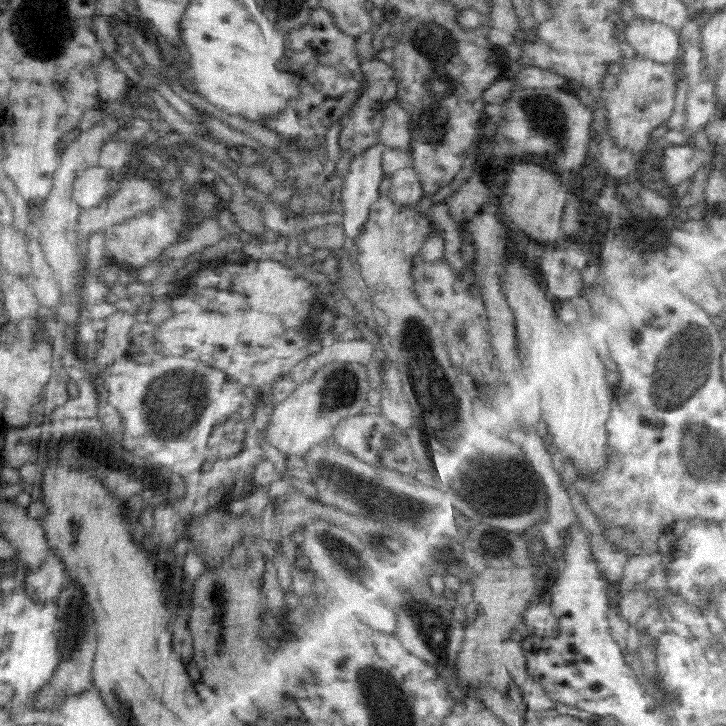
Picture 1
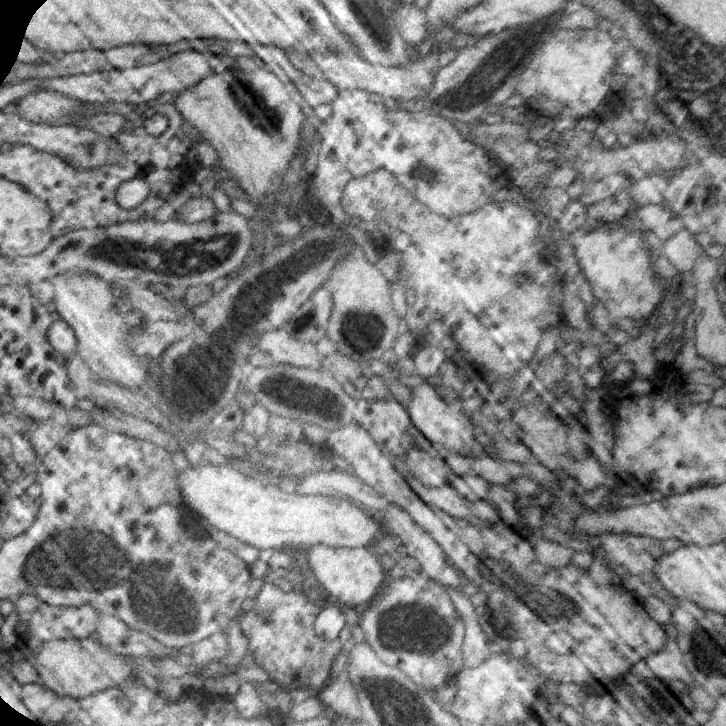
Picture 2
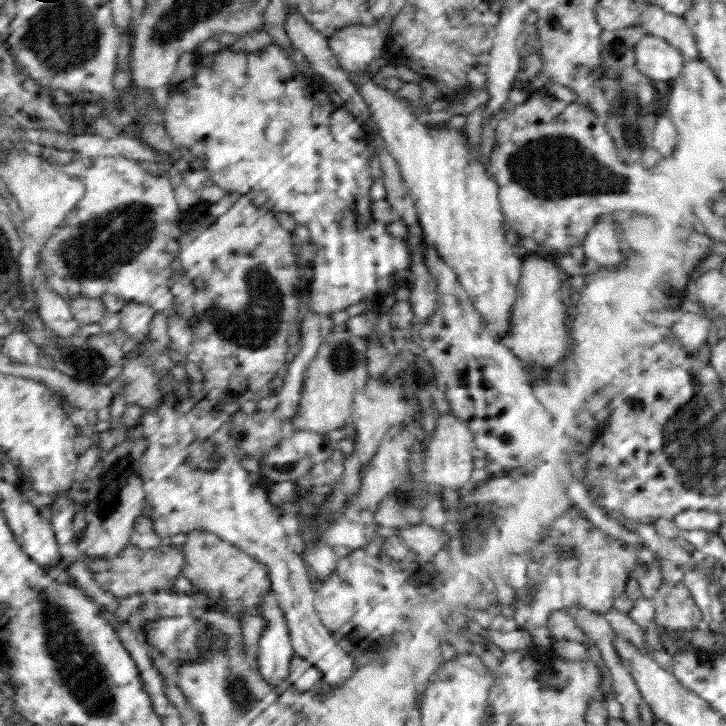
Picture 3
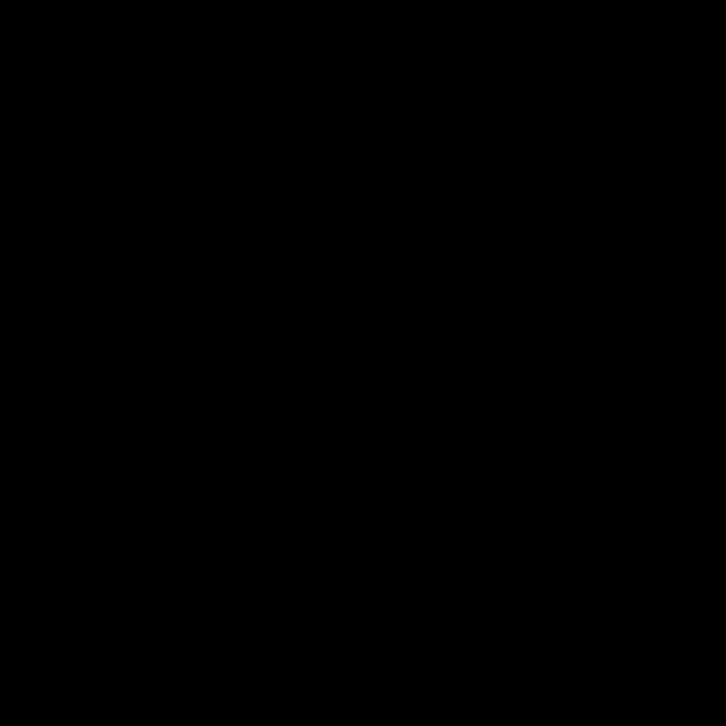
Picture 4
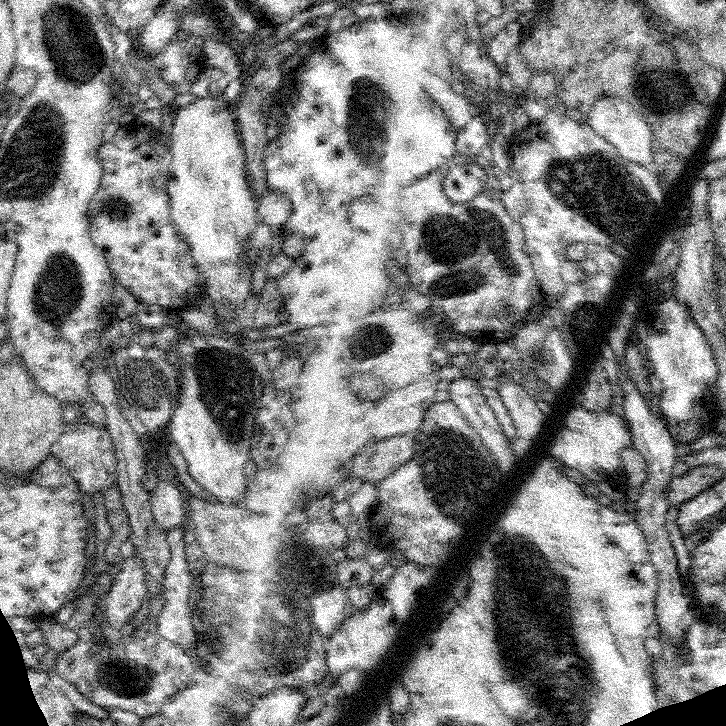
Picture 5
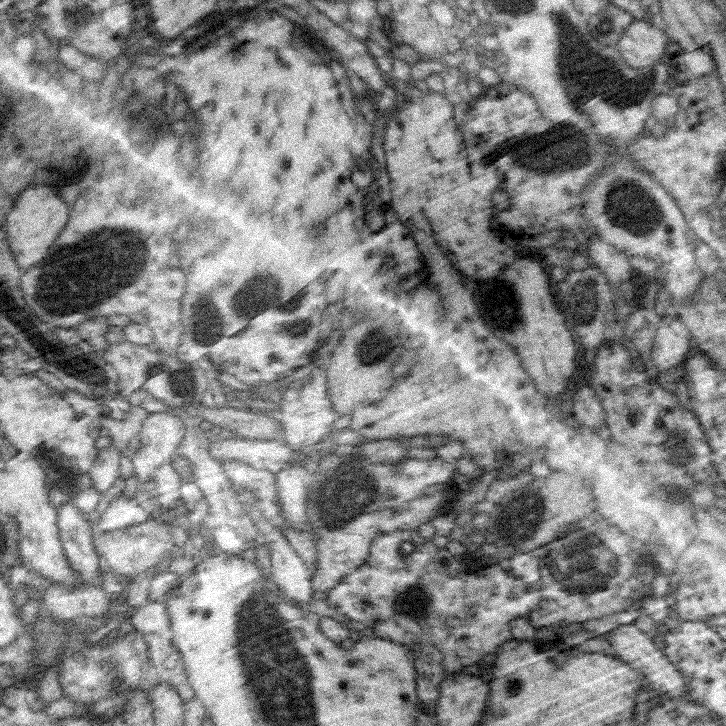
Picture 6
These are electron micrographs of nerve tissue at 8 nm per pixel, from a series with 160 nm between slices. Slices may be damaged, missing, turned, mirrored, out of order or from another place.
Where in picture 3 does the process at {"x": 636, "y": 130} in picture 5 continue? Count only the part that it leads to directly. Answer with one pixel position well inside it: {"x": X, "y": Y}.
{"x": 45, "y": 195}

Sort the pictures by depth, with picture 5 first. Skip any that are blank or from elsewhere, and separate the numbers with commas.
5, 6, 3, 2, 1

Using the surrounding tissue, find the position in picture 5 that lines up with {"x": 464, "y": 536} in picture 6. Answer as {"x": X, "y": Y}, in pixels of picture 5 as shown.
{"x": 371, "y": 574}

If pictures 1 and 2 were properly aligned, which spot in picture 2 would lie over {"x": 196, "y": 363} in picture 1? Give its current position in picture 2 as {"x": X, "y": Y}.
{"x": 467, "y": 223}

